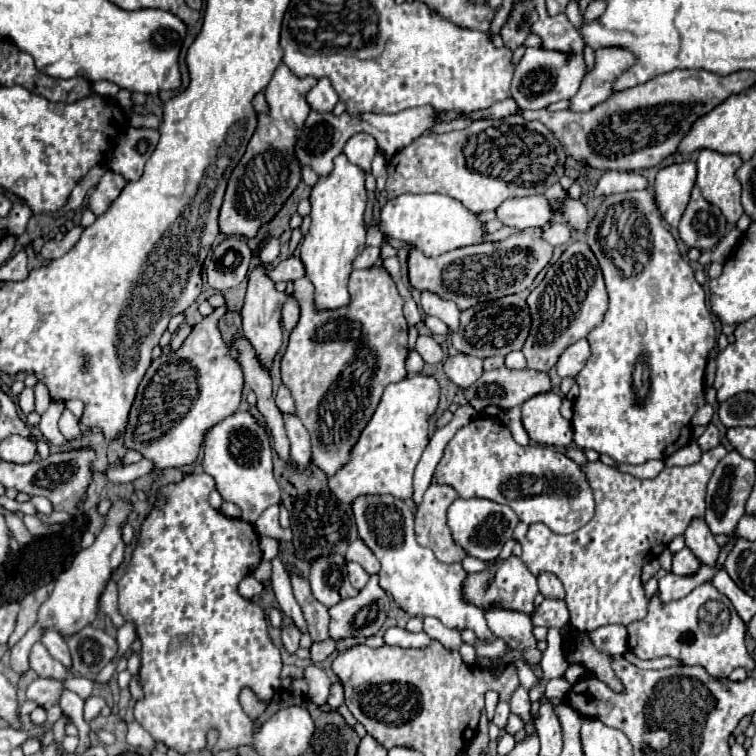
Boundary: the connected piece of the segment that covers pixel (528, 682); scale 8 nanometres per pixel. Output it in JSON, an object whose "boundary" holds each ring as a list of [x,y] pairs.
{"boundary":[[[514,660],[514,662],[510,662],[510,664],[516,668],[518,678],[520,678],[520,684],[522,684],[526,690],[530,690],[530,688],[534,688],[534,686],[538,684],[536,674],[530,670],[530,666],[528,666],[524,660]]]}

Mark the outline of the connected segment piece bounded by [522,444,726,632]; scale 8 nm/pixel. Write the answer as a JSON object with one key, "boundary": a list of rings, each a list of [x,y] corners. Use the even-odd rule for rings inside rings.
{"boundary":[[[718,444],[716,448],[706,450],[700,462],[690,466],[666,466],[652,480],[634,478],[602,462],[584,464],[584,470],[586,470],[586,476],[590,478],[590,486],[594,490],[594,500],[596,500],[594,518],[580,530],[566,536],[554,534],[546,524],[532,524],[522,542],[522,562],[528,566],[528,570],[534,576],[538,576],[542,570],[552,572],[564,584],[572,626],[576,626],[580,632],[592,632],[608,624],[630,626],[632,622],[638,622],[646,616],[648,598],[644,594],[644,588],[640,588],[640,572],[644,564],[660,556],[660,552],[672,542],[676,534],[684,534],[692,518],[704,516],[706,482],[710,480],[714,466],[724,458],[724,454],[726,454],[726,448]]]}

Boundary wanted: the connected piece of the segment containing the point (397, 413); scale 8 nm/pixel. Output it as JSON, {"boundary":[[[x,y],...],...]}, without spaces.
{"boundary":[[[416,374],[416,376],[404,378],[400,382],[386,386],[384,396],[382,396],[372,420],[368,422],[366,430],[362,430],[362,434],[354,446],[352,460],[336,476],[328,478],[328,486],[340,502],[350,504],[358,496],[374,496],[374,494],[392,494],[400,500],[412,498],[412,476],[414,476],[414,470],[416,470],[416,464],[418,464],[422,452],[428,446],[428,422],[430,422],[430,416],[438,408],[438,394],[440,394],[438,380],[430,374]]]}

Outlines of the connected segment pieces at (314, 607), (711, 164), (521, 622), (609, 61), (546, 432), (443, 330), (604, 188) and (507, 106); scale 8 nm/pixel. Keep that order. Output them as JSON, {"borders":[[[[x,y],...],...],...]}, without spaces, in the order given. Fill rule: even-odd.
{"borders":[[[[296,570],[290,572],[290,582],[292,582],[292,590],[294,590],[294,596],[296,596],[296,602],[300,604],[302,612],[304,612],[304,618],[308,622],[308,632],[312,636],[312,640],[326,640],[330,636],[330,612],[326,606],[322,606],[312,590],[310,590],[310,584],[304,576],[300,576]]],[[[702,150],[698,160],[696,160],[696,166],[698,166],[698,178],[696,178],[696,184],[700,186],[702,190],[702,196],[718,206],[722,210],[722,214],[726,216],[726,220],[734,226],[738,222],[738,218],[744,214],[744,208],[740,204],[740,180],[736,178],[736,170],[742,166],[742,158],[736,156],[736,154],[718,154],[714,150]]],[[[490,606],[486,612],[486,622],[490,630],[504,640],[510,648],[516,648],[530,666],[540,664],[542,652],[538,650],[538,642],[532,634],[532,620],[528,614],[516,612],[516,610],[506,610],[500,606]]],[[[618,46],[598,48],[594,68],[582,80],[582,86],[576,92],[576,96],[570,98],[572,102],[570,110],[588,112],[594,106],[606,102],[614,94],[614,82],[626,70],[630,70],[636,60],[638,60],[636,54],[626,48],[618,48]]],[[[553,391],[536,394],[522,404],[522,422],[530,440],[562,448],[572,444],[572,424],[560,414],[561,404],[562,398]]],[[[428,316],[426,320],[424,320],[424,324],[434,332],[434,334],[440,334],[440,336],[448,336],[450,334],[450,330],[448,330],[448,326],[442,322],[442,320],[438,320],[438,318],[432,318],[432,316]]],[[[604,172],[604,176],[598,180],[596,194],[606,196],[626,190],[644,190],[646,186],[648,180],[638,172]]],[[[510,96],[502,102],[494,102],[490,108],[484,110],[474,110],[468,114],[462,114],[462,118],[472,118],[472,120],[482,120],[482,118],[506,118],[512,114],[522,114],[522,108],[516,104],[516,100]]]]}

